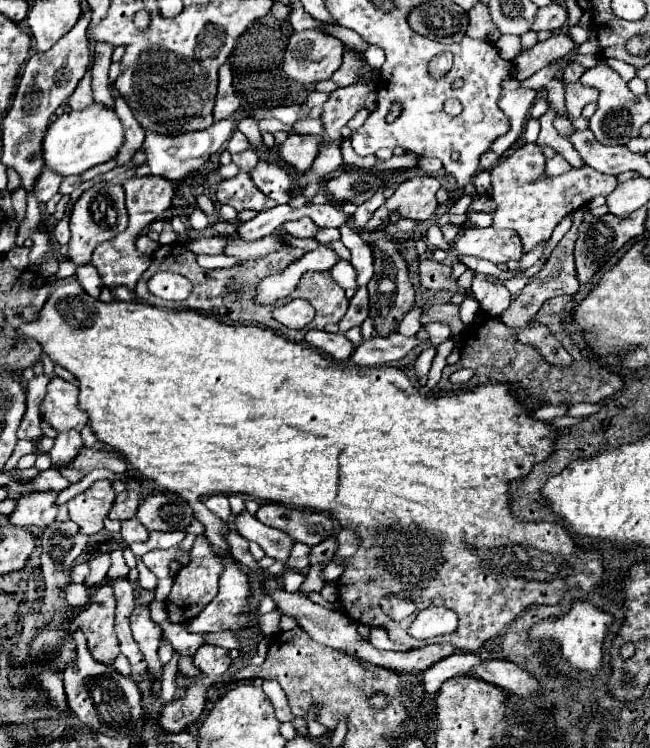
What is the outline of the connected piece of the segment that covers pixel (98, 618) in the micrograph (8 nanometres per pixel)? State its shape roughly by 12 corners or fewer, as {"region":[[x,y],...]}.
{"region":[[97,586],[89,606],[71,622],[83,630],[93,658],[119,654],[113,630],[113,590]]}

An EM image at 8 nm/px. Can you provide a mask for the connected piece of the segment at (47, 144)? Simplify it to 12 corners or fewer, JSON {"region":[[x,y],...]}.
{"region":[[93,104],[45,130],[47,170],[83,174],[123,144],[115,110]]}

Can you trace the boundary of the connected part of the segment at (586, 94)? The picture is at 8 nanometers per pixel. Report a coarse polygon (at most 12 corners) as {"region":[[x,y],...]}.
{"region":[[579,82],[565,86],[569,118],[579,118],[587,102],[595,102],[597,88]]}

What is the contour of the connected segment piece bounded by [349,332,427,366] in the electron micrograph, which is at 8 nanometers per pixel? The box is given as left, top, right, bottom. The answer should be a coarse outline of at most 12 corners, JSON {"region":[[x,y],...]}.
{"region":[[427,336],[371,338],[349,364],[383,366],[407,356]]}

